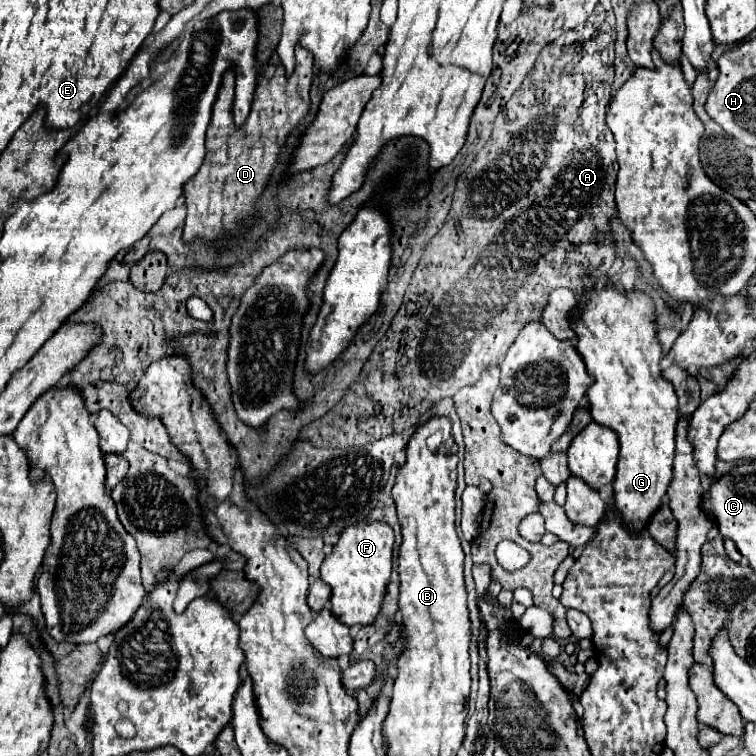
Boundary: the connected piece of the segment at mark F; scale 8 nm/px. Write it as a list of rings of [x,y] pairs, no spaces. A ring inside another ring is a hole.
[[[360,523],[342,531],[332,555],[324,559],[320,569],[322,581],[332,587],[332,613],[340,619],[340,623],[352,627],[372,625],[376,621],[392,575],[392,545],[394,533],[386,523]]]

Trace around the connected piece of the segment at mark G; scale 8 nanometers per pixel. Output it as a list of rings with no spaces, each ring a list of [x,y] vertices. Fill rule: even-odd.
[[[584,279],[586,283],[586,299],[588,303],[580,301],[580,311],[574,315],[572,327],[576,327],[578,335],[578,353],[582,355],[586,369],[594,383],[588,389],[588,401],[590,401],[590,413],[592,419],[604,427],[610,427],[620,441],[620,457],[614,477],[614,507],[622,517],[624,527],[628,527],[634,533],[642,533],[648,527],[648,521],[652,515],[660,509],[662,497],[666,495],[666,489],[672,479],[672,461],[674,461],[674,435],[676,435],[676,423],[680,419],[678,415],[678,399],[674,393],[674,387],[662,377],[660,373],[660,357],[662,349],[656,341],[656,329],[654,329],[654,305],[650,297],[642,293],[618,293],[612,285],[604,287],[600,293],[594,293],[594,283],[590,279]]]

